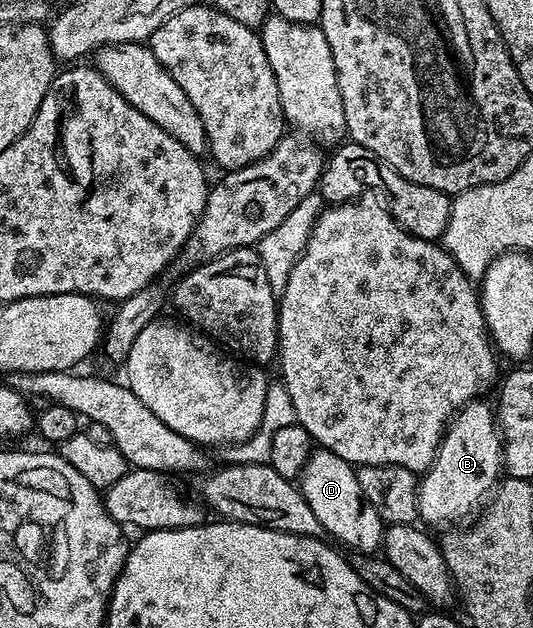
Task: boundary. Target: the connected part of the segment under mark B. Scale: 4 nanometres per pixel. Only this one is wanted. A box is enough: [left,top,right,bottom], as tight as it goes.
[419,399,504,526]

